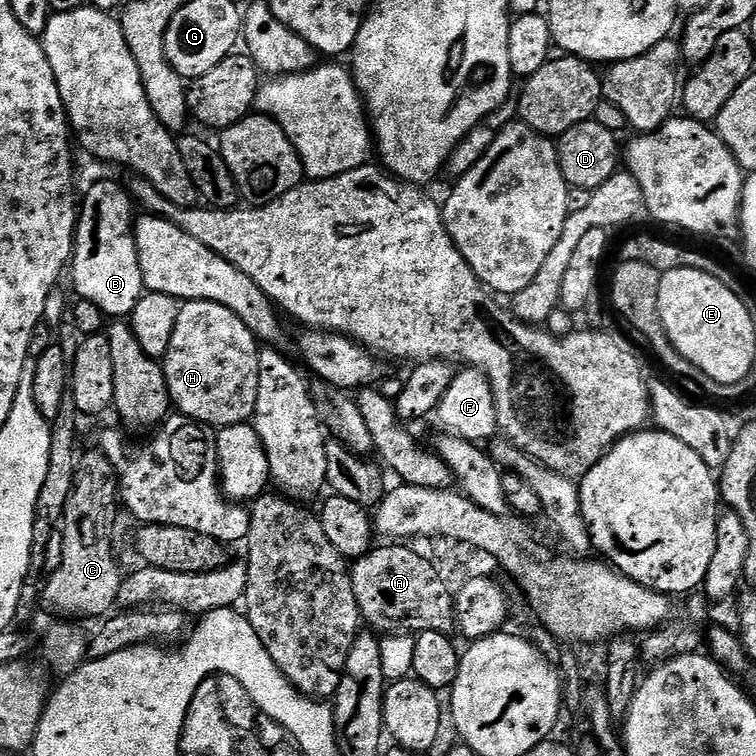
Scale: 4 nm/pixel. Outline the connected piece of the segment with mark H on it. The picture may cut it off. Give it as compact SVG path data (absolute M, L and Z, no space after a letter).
M205 300L181 303L174 338L170 338L170 350L162 361L175 411L216 430L249 423L258 399L261 349L254 333L234 310Z

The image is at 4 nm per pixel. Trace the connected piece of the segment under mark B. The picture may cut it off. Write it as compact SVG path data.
M100 180L88 193L83 193L82 203L78 208L76 222L76 238L70 261L70 276L72 272L72 284L76 287L76 296L82 300L94 302L103 310L108 318L128 318L138 306L141 296L146 289L142 270L138 266L138 250L136 249L136 233L134 231L134 201L129 189L112 180Z

